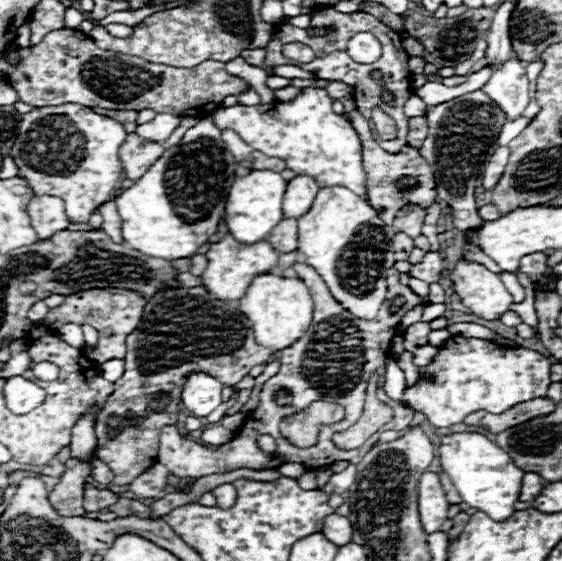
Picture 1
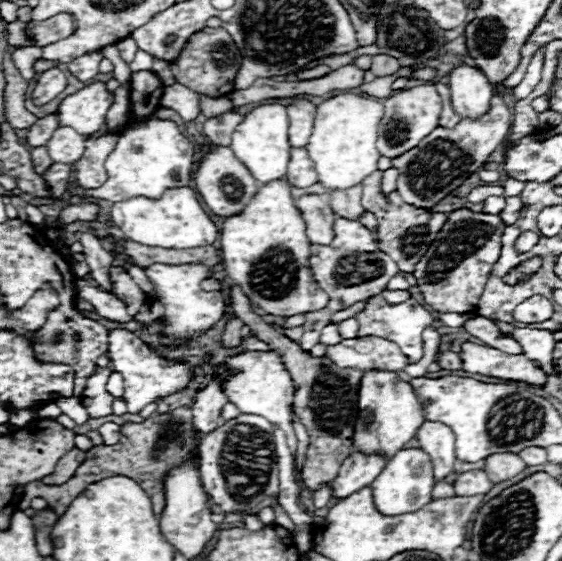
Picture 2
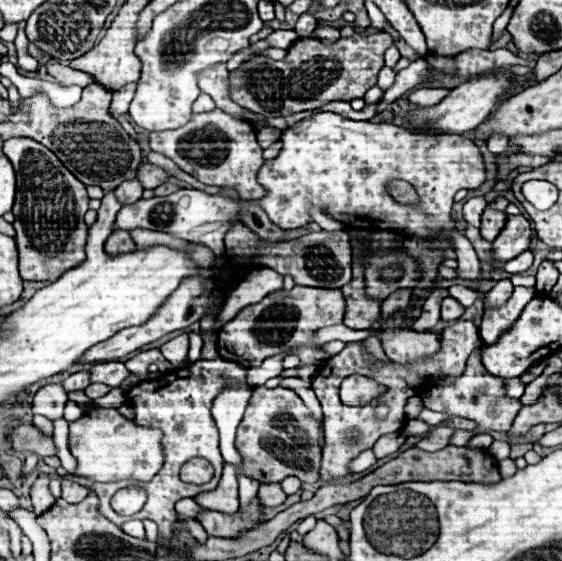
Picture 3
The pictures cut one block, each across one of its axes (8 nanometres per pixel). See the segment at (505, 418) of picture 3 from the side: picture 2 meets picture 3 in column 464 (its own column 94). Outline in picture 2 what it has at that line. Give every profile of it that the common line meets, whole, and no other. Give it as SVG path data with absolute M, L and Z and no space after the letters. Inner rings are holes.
M96 366L94 376L90 376L90 380L86 382L86 388L80 396L80 402L86 408L86 412L90 414L90 418L102 418L102 416L112 414L114 396L106 390L106 382L108 382L110 374L112 374L110 368Z

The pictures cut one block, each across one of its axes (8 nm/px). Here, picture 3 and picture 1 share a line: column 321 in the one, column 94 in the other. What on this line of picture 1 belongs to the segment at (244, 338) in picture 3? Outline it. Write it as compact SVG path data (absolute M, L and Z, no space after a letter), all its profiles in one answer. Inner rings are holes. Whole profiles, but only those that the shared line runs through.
M92 288L84 290L78 294L66 296L64 304L50 308L46 314L46 322L52 330L58 330L64 324L78 324L78 326L94 326L98 330L98 344L94 352L90 354L92 362L106 362L110 358L124 358L126 354L126 336L136 330L142 310L146 306L146 298L134 290L124 290L124 288Z

